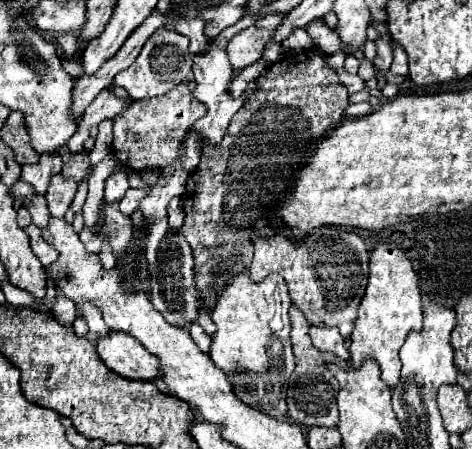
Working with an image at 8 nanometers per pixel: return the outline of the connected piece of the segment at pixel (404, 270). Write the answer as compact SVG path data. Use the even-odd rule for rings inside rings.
M380 243L370 255L370 281L366 287L366 295L360 303L358 319L350 339L352 367L358 369L364 359L374 359L380 365L382 381L388 387L394 387L400 381L400 369L402 369L398 349L402 347L410 331L420 331L422 327L424 323L422 323L420 289L412 263L398 247L390 243Z

